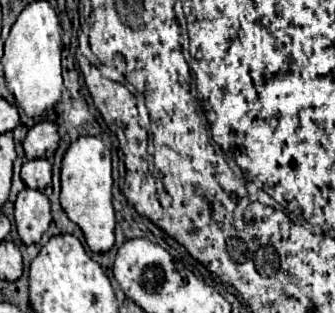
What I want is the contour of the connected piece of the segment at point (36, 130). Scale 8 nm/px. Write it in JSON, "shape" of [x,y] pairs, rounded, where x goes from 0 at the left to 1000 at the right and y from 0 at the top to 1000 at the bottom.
{"shape":[[[155,387],[107,393],[72,444],[78,508],[155,508],[173,470],[173,450],[179,450],[179,431],[173,431],[167,393]]]}

